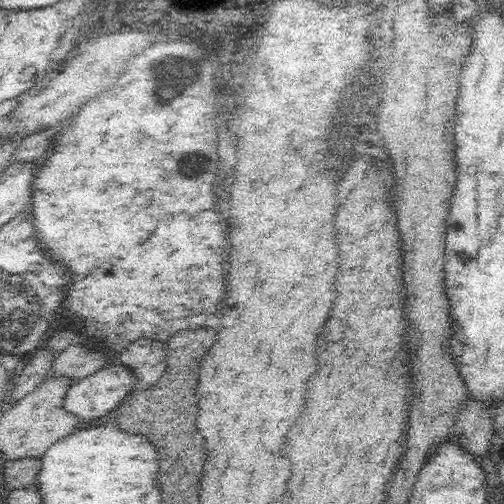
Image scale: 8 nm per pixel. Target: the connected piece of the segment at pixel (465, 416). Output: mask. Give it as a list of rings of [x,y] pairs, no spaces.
[[[469,400],[466,408],[458,415],[458,424],[454,426],[453,434],[458,447],[462,447],[478,464],[482,462],[482,457],[493,441],[494,412]]]

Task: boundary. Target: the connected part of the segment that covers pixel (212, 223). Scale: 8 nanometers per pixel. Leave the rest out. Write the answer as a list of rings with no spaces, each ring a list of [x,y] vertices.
[[[202,210],[200,214],[176,214],[170,218],[170,222],[166,222],[166,226],[156,224],[154,230],[156,234],[148,242],[138,244],[134,258],[118,258],[118,264],[98,268],[86,278],[74,278],[70,285],[72,290],[67,294],[70,302],[66,314],[68,320],[77,319],[82,325],[82,336],[91,340],[94,336],[101,337],[103,346],[115,354],[142,336],[166,342],[176,330],[202,326],[208,316],[216,312],[226,292],[224,264],[228,262],[228,222],[216,210]]]

